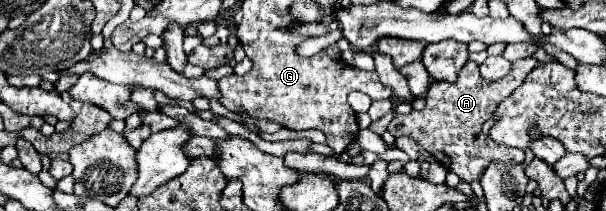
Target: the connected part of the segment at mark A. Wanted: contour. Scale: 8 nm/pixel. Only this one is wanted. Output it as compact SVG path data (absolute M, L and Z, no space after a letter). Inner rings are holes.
M528 57L512 65L512 71L494 83L488 83L480 77L478 65L474 61L468 61L462 71L458 73L458 79L454 83L448 81L436 81L430 85L426 93L426 107L424 111L412 109L408 115L398 115L390 121L388 131L394 137L412 137L416 143L420 143L432 157L442 163L446 169L454 171L462 181L472 183L482 177L484 169L492 161L502 163L522 163L524 151L512 149L508 145L500 145L484 135L482 125L492 117L496 105L504 101L512 91L526 79L526 75L536 67L536 59Z

